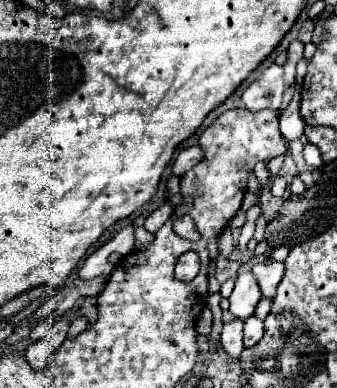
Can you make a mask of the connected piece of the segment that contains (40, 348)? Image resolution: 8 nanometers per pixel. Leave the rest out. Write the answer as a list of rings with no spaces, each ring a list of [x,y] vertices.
[[[39,339],[39,341],[31,343],[27,347],[27,351],[25,351],[25,357],[27,357],[29,365],[35,367],[35,369],[43,369],[47,365],[47,361],[49,361],[49,355],[51,355],[51,351],[49,351],[45,339]]]

